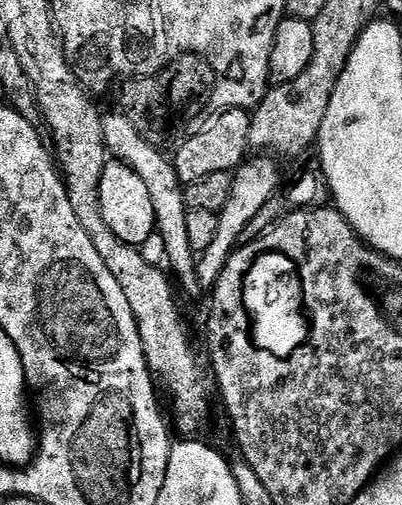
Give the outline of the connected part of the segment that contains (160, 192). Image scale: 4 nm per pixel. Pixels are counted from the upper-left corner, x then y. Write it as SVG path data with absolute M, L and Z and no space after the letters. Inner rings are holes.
M112 110L111 113L106 113L103 116L103 134L108 157L122 160L124 164L128 164L134 172L141 174L145 186L149 186L149 198L153 198L157 236L158 239L165 242L165 254L167 255L167 264L170 271L182 291L184 288L189 295L197 295L198 292L201 292L199 265L193 246L189 246L189 234L187 232L189 209L174 163L168 157L166 160L155 149L158 147L136 128L129 117L124 116L118 110Z

